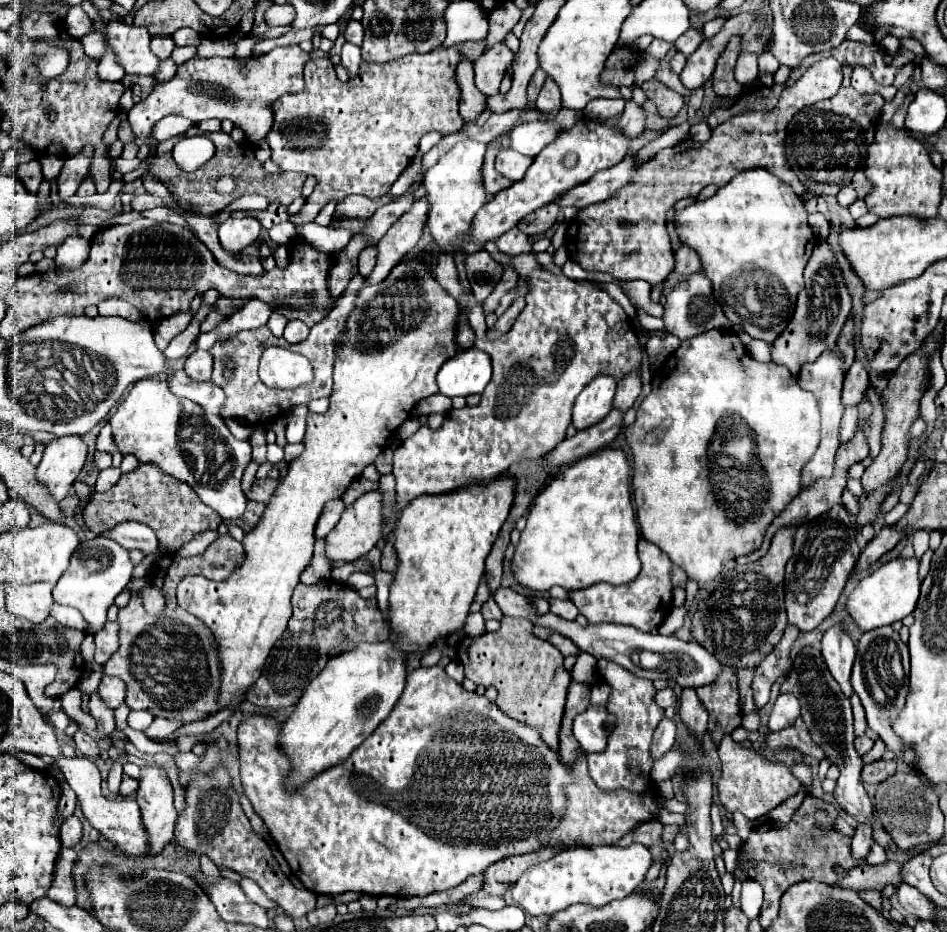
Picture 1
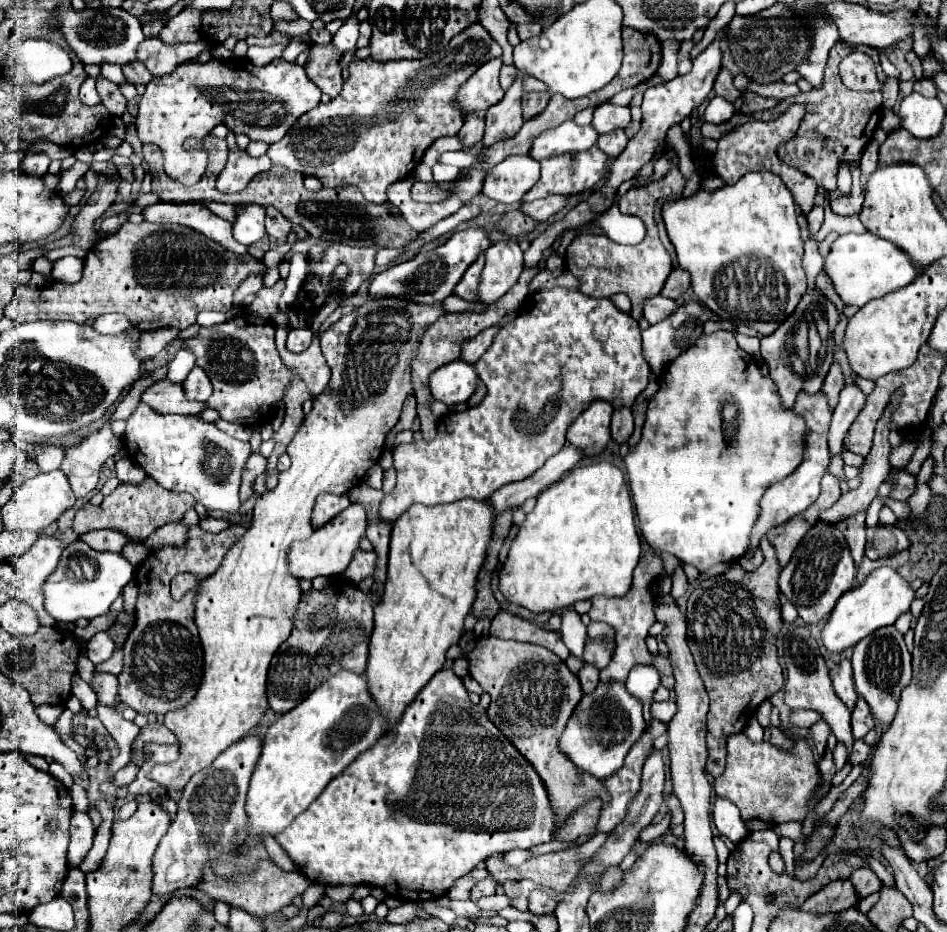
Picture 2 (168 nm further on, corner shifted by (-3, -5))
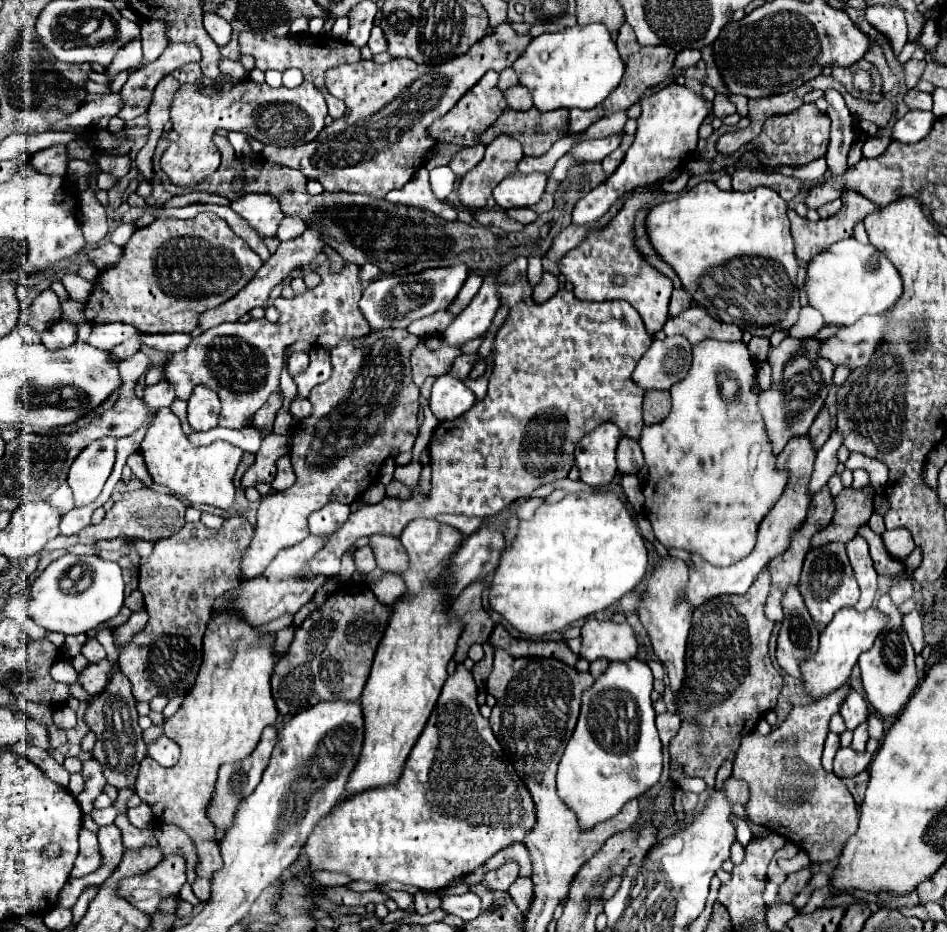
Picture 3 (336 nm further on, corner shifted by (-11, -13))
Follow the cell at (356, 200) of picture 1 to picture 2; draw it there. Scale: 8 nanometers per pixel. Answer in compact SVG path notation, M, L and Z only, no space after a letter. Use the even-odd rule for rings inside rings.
M415 182L413 198L419 202L439 202L447 198L447 190L443 190L435 182Z

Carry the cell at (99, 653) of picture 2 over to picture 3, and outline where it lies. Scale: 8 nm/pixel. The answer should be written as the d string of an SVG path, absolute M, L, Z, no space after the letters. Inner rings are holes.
M93 638L93 640L87 640L87 644L83 646L83 650L81 650L81 654L89 660L89 662L101 662L107 654L105 654L105 648Z

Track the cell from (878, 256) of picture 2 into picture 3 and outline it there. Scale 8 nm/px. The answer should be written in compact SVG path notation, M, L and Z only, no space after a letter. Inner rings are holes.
M847 238L823 250L809 262L805 290L809 304L823 314L825 324L849 326L865 314L881 314L889 310L903 294L903 280L887 256L883 256L875 246Z

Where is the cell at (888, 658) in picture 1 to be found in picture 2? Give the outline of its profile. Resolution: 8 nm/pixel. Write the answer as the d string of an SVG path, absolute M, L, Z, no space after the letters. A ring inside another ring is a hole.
M885 626L875 630L871 636L863 638L853 648L851 664L853 664L853 682L857 692L869 704L873 718L879 724L889 726L897 712L901 690L911 682L911 654L903 642L903 634L897 632L895 626Z

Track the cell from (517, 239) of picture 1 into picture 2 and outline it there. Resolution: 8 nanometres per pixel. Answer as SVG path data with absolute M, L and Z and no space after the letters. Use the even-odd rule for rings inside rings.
M515 240L497 242L485 252L485 268L479 280L479 304L497 302L515 286L523 272L523 252Z

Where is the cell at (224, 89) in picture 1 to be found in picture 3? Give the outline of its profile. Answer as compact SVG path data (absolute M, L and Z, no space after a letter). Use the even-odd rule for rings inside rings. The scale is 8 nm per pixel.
M219 74L215 92L207 94L199 82L181 84L169 106L171 130L177 132L177 144L171 144L161 156L161 170L179 188L195 188L219 168L219 152L213 144L217 128L243 132L263 144L299 146L311 142L325 126L327 104L319 88L303 82L297 88L271 88L253 80L231 80L229 74Z

